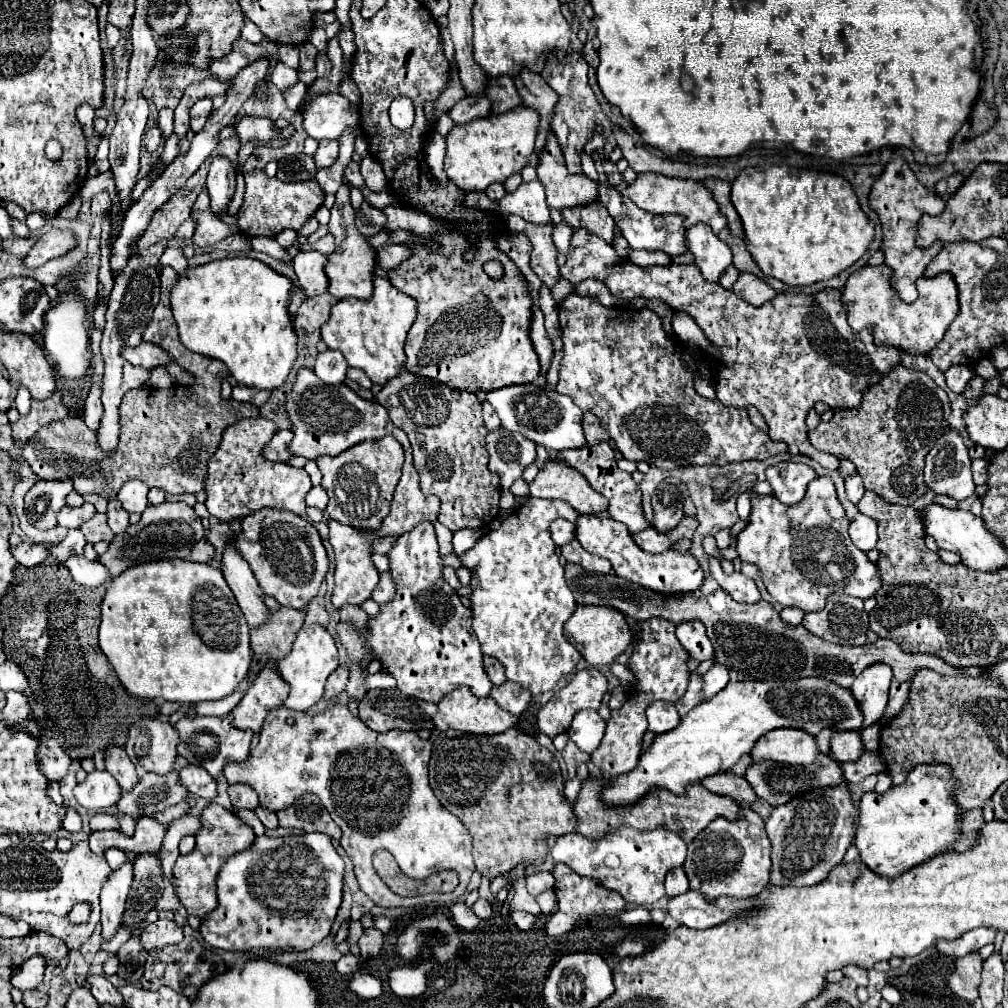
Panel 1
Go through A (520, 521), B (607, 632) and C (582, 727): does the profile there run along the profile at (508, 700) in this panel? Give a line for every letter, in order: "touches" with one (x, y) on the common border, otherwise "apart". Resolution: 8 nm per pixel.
A: touches (521, 686)
B: apart
C: apart

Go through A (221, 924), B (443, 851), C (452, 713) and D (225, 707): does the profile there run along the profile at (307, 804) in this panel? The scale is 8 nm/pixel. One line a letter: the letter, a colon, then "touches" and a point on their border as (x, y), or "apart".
A: touches (320, 832)
B: touches (322, 805)
C: apart
D: apart

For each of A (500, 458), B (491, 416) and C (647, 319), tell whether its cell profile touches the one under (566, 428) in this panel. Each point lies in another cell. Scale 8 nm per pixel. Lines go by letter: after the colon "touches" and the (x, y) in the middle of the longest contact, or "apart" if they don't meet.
A: touches (519, 433)
B: touches (494, 409)
C: touches (570, 398)

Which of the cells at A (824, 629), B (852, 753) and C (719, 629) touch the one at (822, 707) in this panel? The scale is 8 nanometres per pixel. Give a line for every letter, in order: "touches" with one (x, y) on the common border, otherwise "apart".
A: apart
B: touches (846, 730)
C: touches (792, 679)

